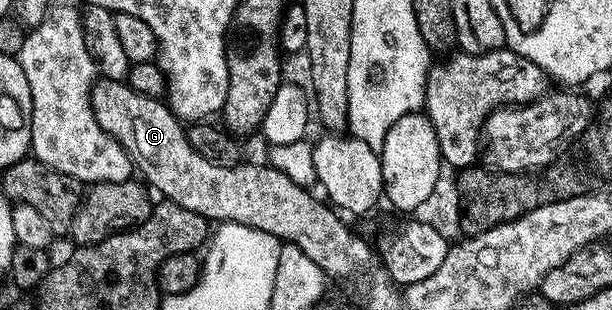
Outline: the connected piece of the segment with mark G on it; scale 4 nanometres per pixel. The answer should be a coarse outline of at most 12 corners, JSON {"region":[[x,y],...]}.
{"region":[[100,77],[97,124],[156,195],[275,234],[270,164],[213,164],[166,101]]}

